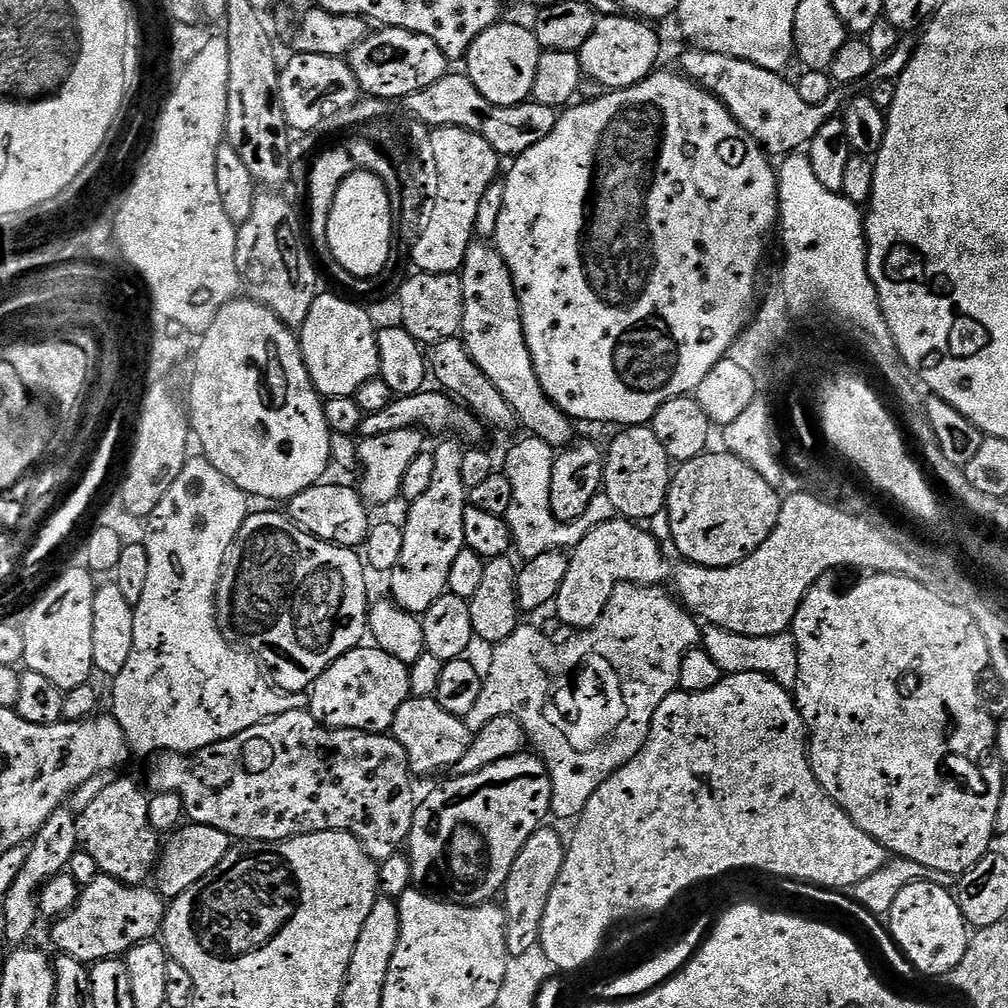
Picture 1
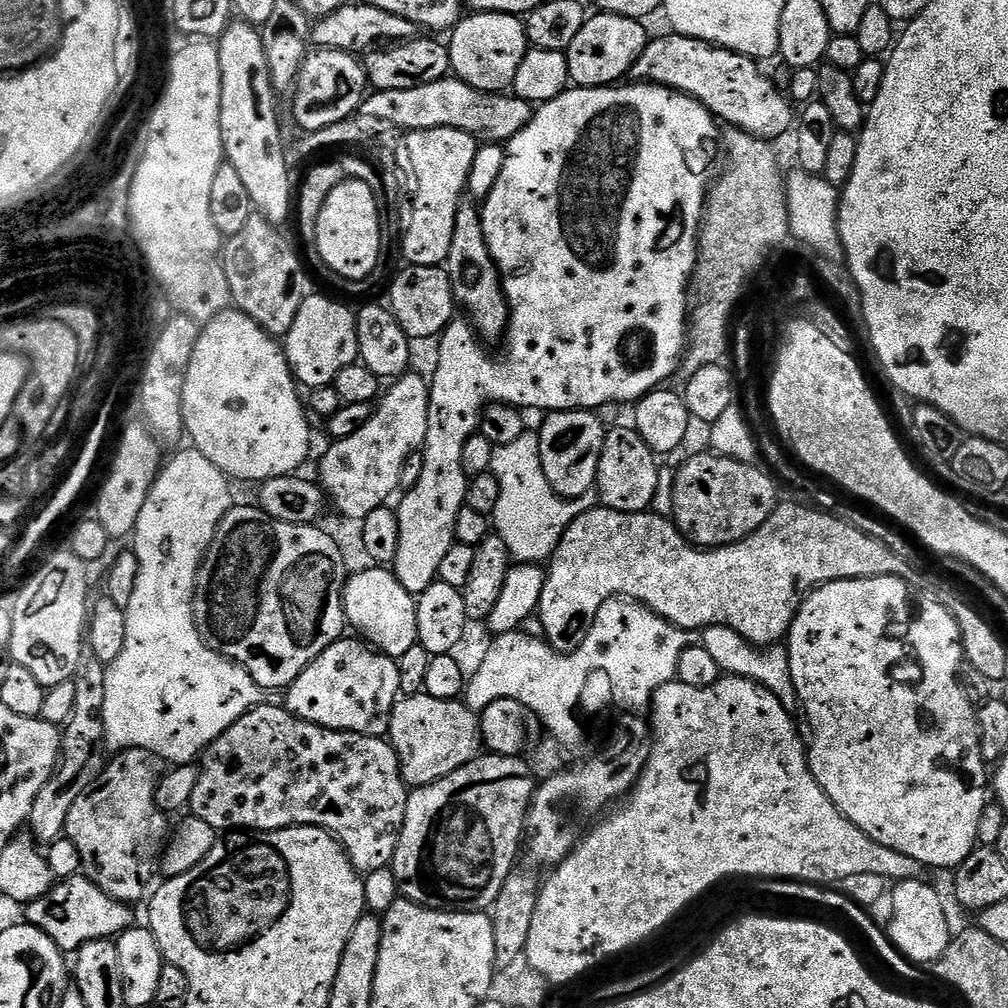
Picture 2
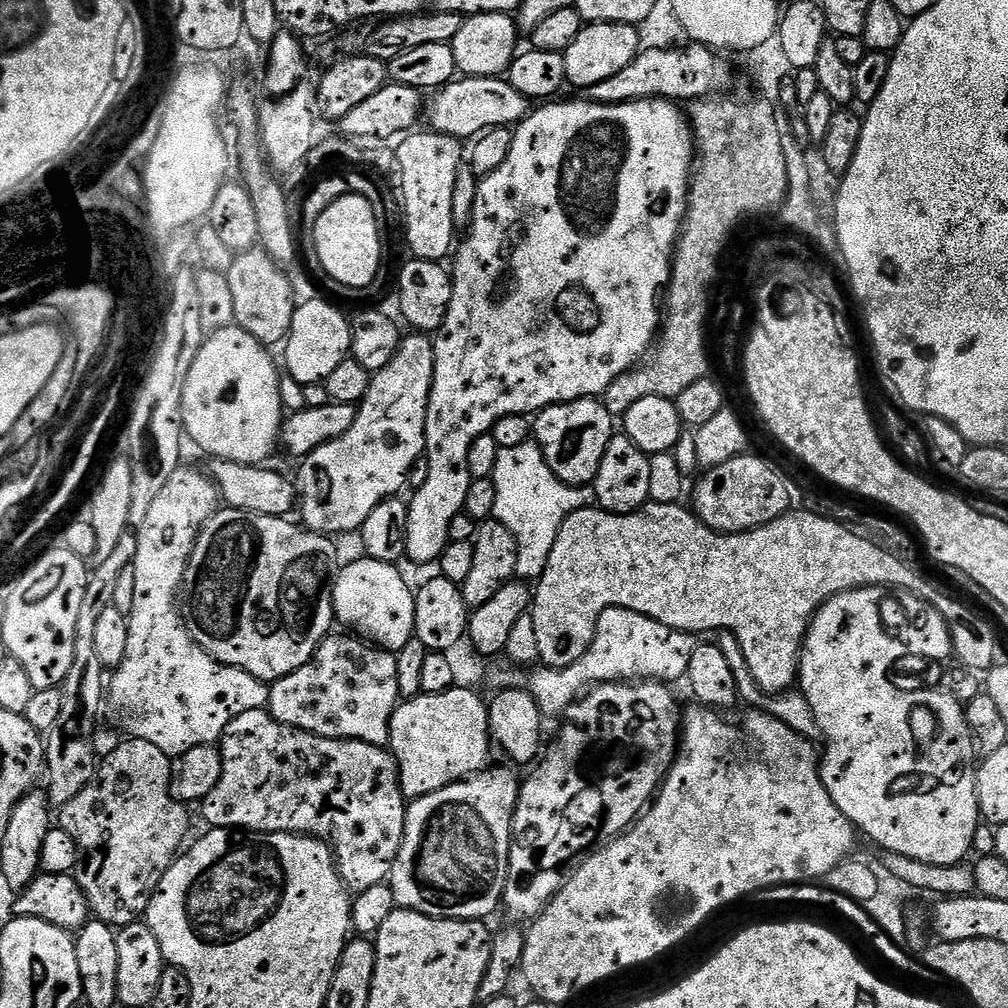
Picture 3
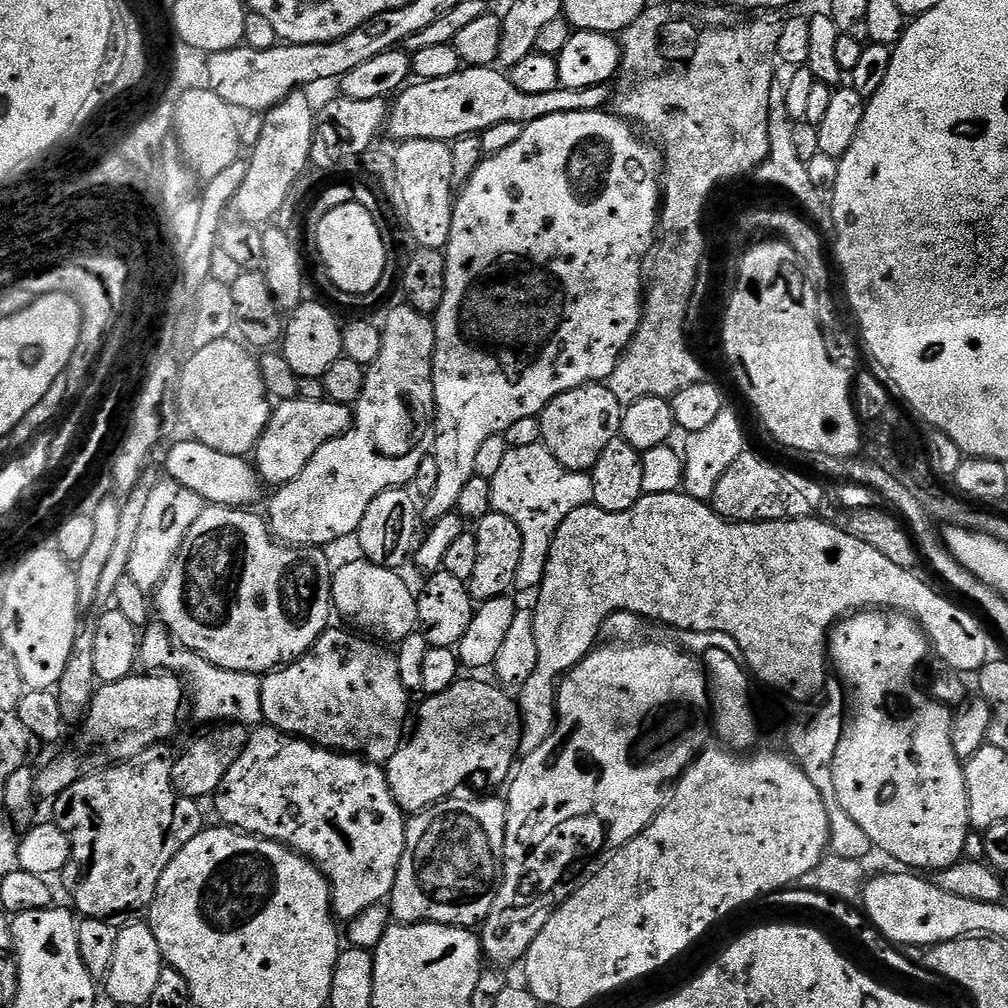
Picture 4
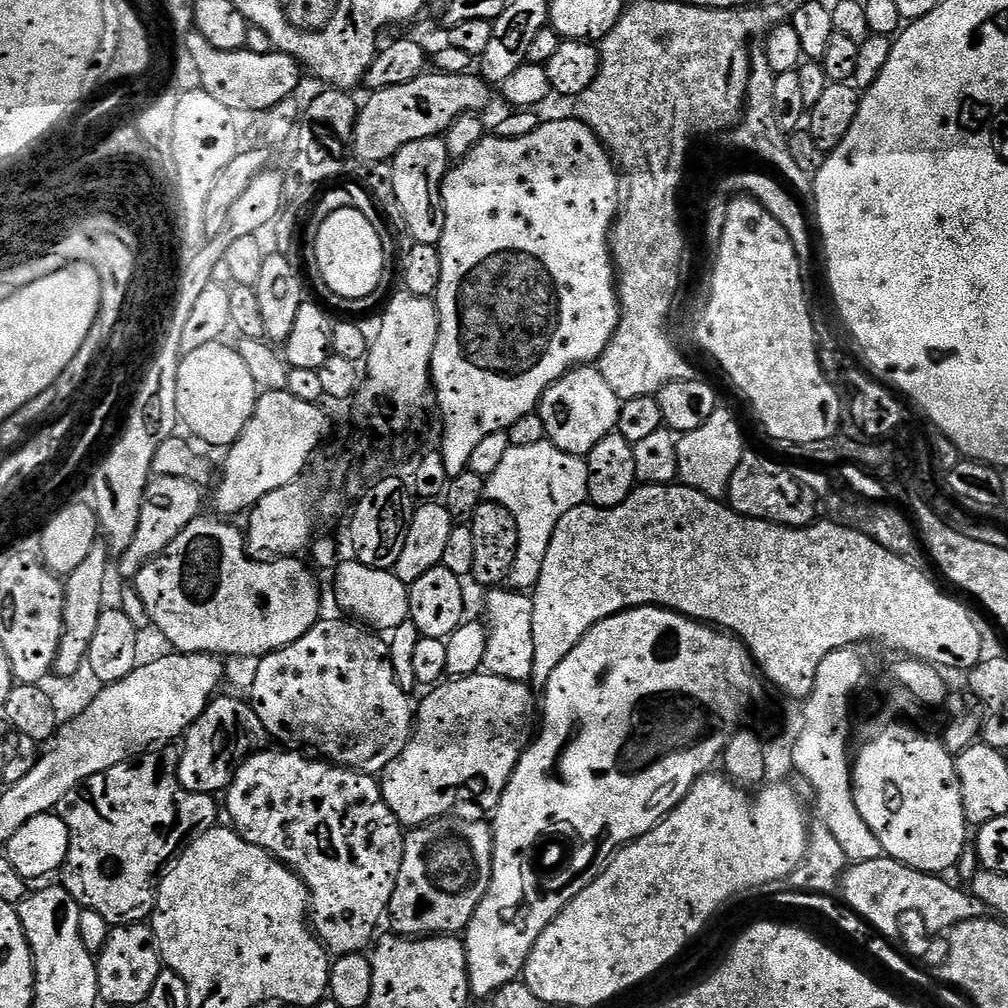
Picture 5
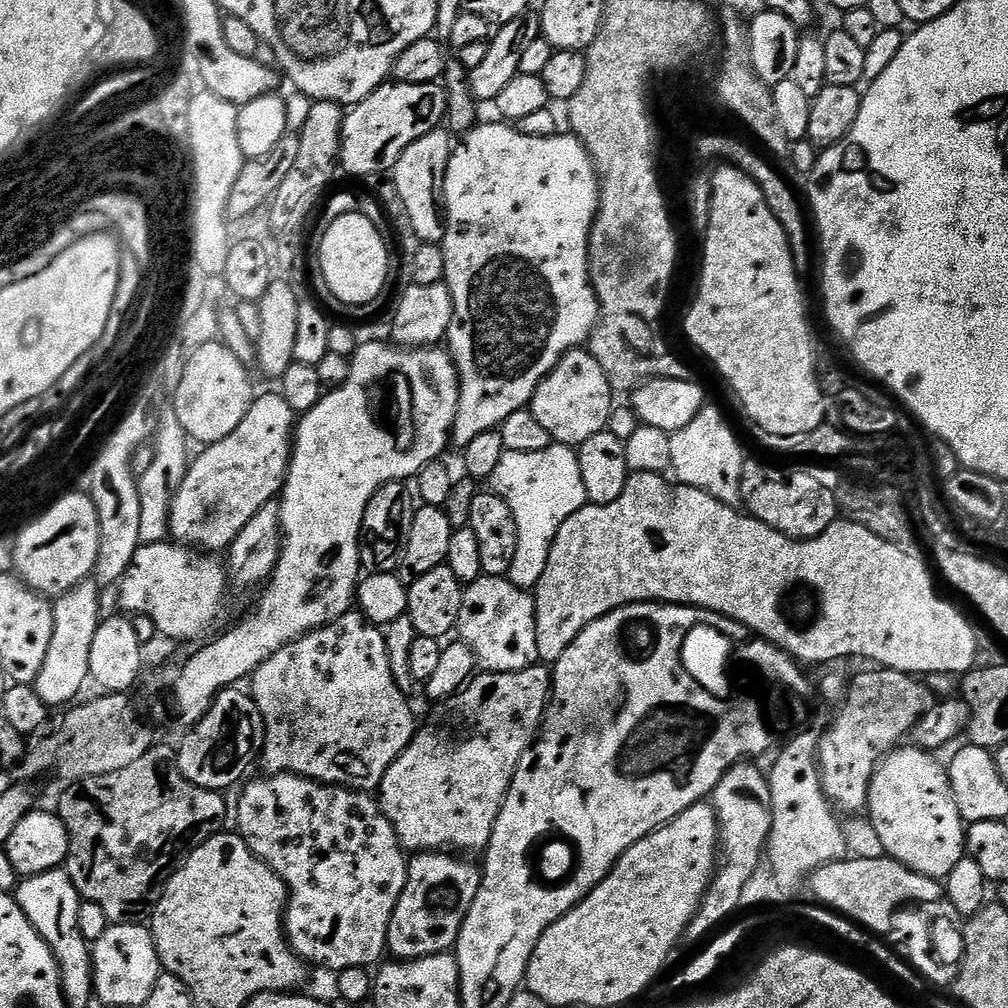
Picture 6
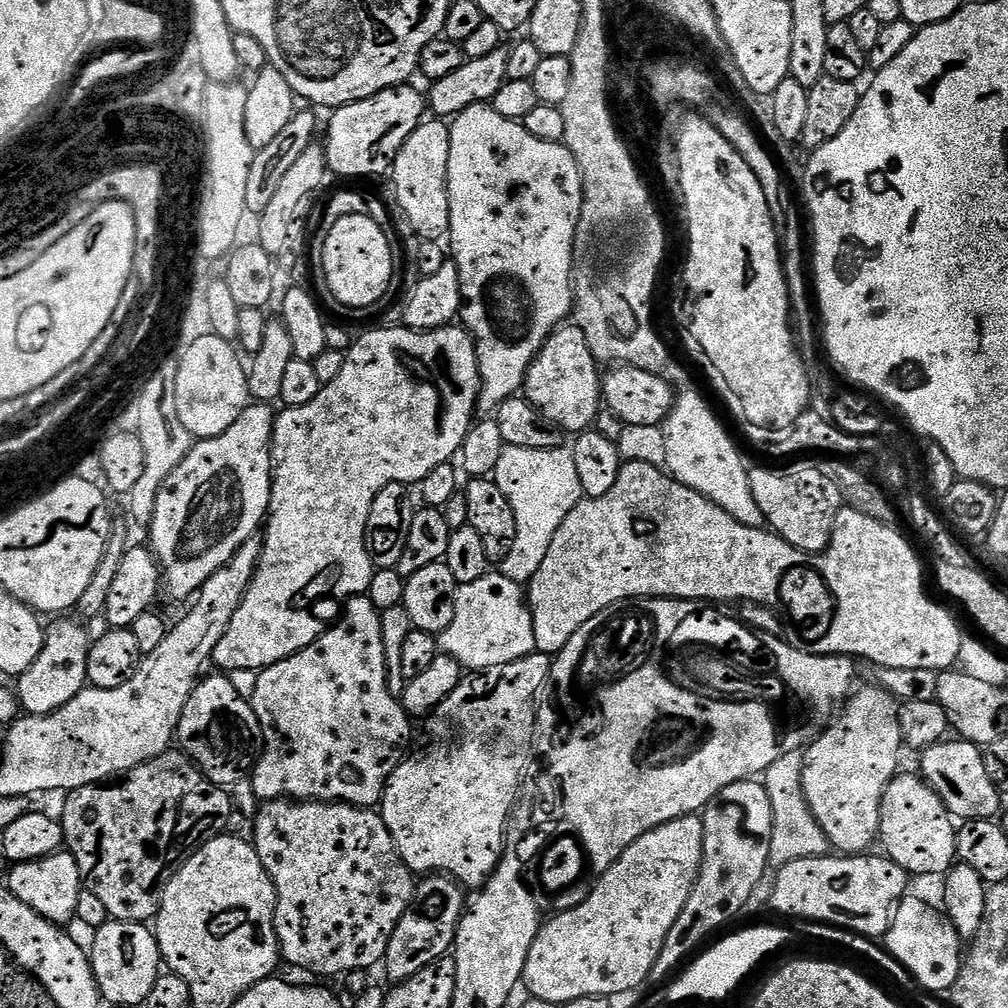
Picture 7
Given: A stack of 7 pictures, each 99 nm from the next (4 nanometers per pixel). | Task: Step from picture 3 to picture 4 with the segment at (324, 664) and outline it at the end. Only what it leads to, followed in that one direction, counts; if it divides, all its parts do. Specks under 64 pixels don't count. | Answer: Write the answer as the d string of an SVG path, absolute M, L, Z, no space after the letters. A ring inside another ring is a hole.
M329 627L316 639L307 654L267 673L260 681L264 720L279 732L299 736L301 740L311 740L321 748L331 748L345 754L370 754L372 763L384 766L390 758L394 758L406 739L404 723L410 720L410 693L402 686L395 651L375 639L352 632Z

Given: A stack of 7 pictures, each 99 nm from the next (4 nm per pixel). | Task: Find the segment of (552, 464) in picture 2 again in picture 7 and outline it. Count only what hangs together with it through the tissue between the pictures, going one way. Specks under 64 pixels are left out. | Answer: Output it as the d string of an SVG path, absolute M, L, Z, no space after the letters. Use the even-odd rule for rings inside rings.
M575 326L557 328L544 344L544 349L536 355L536 361L528 368L522 392L546 419L563 428L565 433L579 434L591 429L602 411L602 368L594 358L590 346L586 346L586 334L582 334L582 330Z

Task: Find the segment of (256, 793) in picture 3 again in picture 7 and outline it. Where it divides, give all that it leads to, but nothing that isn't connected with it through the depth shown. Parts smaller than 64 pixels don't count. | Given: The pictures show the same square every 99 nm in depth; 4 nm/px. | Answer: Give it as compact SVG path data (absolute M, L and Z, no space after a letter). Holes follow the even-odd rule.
M269 800L259 805L259 812L255 816L250 836L254 841L254 847L262 866L266 866L276 887L274 926L280 943L280 955L285 961L289 960L294 967L301 968L304 972L313 972L316 976L337 976L337 978L350 972L372 970L375 964L377 967L383 961L386 946L390 942L390 934L394 934L394 926L398 926L402 914L406 914L406 910L412 904L417 881L414 879L413 872L404 864L403 858L396 853L396 844L379 811L372 808L358 808L354 804L323 800Z

